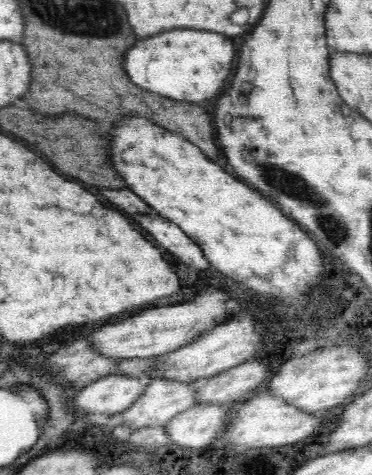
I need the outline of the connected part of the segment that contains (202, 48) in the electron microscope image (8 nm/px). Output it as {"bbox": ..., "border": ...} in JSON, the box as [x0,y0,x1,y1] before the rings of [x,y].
{"bbox":[126,29,236,103],"border":[[[182,29],[176,33],[162,33],[150,41],[138,41],[136,49],[127,53],[126,68],[130,79],[140,88],[174,101],[202,103],[216,99],[222,85],[232,71],[236,59],[236,45],[230,37],[220,33],[204,33],[196,29]]]}

